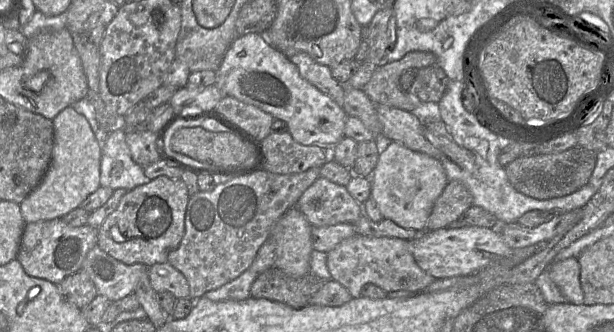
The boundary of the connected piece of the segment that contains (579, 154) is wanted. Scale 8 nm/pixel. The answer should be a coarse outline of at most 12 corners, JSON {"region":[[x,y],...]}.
{"region":[[597,152],[522,156],[504,167],[511,185],[540,200],[589,183]]}

